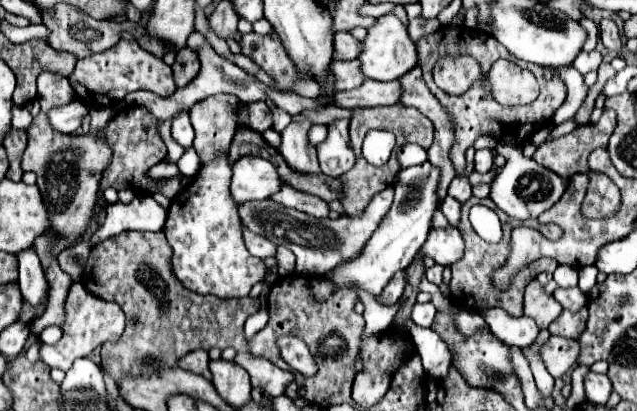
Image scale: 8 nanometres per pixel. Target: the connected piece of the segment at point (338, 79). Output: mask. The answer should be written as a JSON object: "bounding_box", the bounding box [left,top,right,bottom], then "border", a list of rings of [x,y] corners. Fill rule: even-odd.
{"bounding_box":[330,61,364,91],"border":[[[332,61],[330,75],[334,77],[334,91],[354,89],[364,83],[364,75],[360,71],[360,61]]]}

